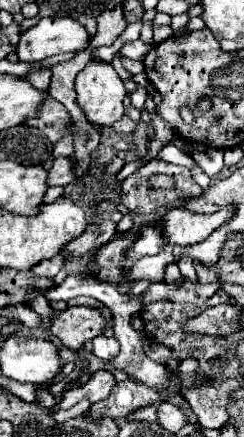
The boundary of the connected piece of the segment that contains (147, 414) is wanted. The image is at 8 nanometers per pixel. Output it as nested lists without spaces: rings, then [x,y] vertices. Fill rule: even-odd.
[[[158,405],[152,407],[144,407],[140,411],[136,411],[132,417],[128,419],[136,419],[136,421],[158,421]]]

